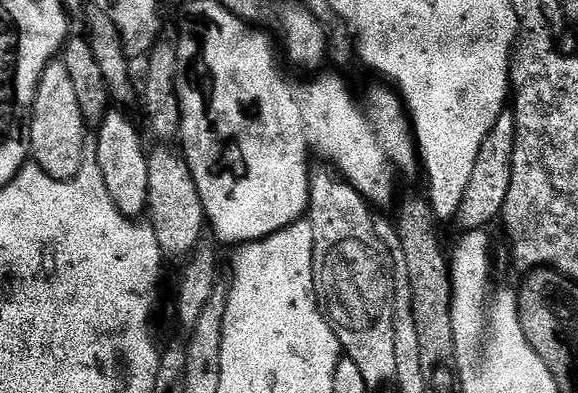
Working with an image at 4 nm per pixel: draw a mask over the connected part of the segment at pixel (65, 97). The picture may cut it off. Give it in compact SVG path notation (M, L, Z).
M64 61L50 62L43 77L39 81L37 100L33 106L33 121L29 124L29 142L31 155L40 170L56 179L75 179L82 174L81 166L85 163L85 119L87 112L80 107L79 93L75 91L75 84L68 72Z

